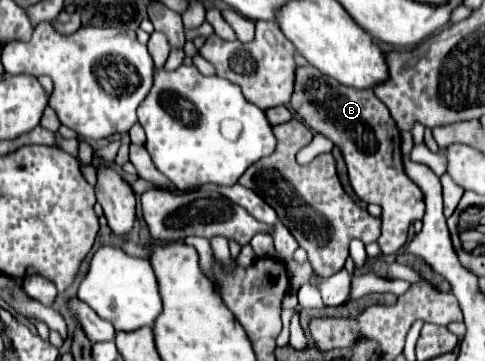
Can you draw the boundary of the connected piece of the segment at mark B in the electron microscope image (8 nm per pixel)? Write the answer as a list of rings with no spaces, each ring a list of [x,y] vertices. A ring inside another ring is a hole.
[[[312,65],[296,67],[290,107],[312,131],[340,147],[356,195],[366,203],[382,207],[382,235],[378,239],[381,254],[395,254],[407,242],[410,223],[424,217],[426,205],[420,187],[404,173],[402,153],[398,149],[398,127],[388,107],[376,99],[372,89],[346,87]]]

